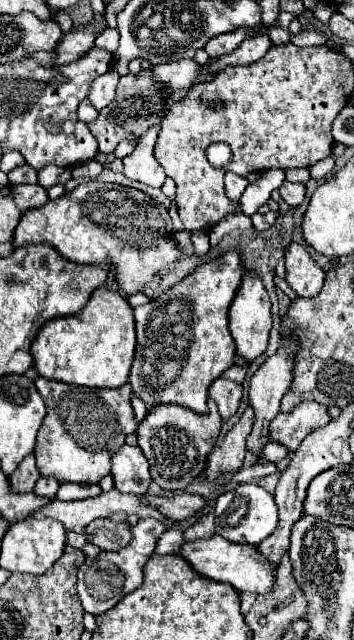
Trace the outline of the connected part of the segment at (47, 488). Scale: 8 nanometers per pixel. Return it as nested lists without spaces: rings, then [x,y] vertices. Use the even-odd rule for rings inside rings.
[[[39,478],[35,484],[35,494],[37,496],[45,496],[45,498],[53,498],[55,492],[59,488],[59,482],[53,482],[53,478]]]

